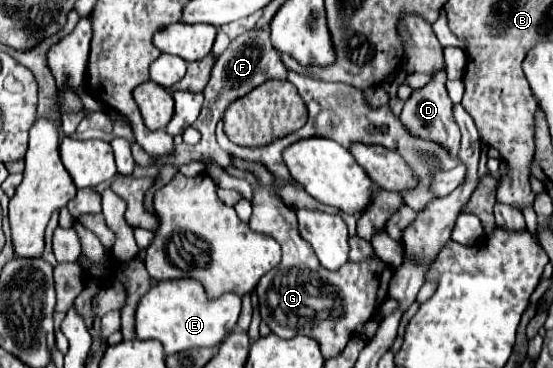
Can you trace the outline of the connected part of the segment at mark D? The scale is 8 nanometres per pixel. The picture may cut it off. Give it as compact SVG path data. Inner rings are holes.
M446 68L436 70L436 74L430 74L430 82L412 92L412 96L404 104L400 118L402 118L404 126L408 130L412 130L412 134L418 134L422 138L428 138L428 140L434 140L434 142L446 146L452 156L458 154L460 130L452 118L452 100L448 98L448 92L446 92Z

